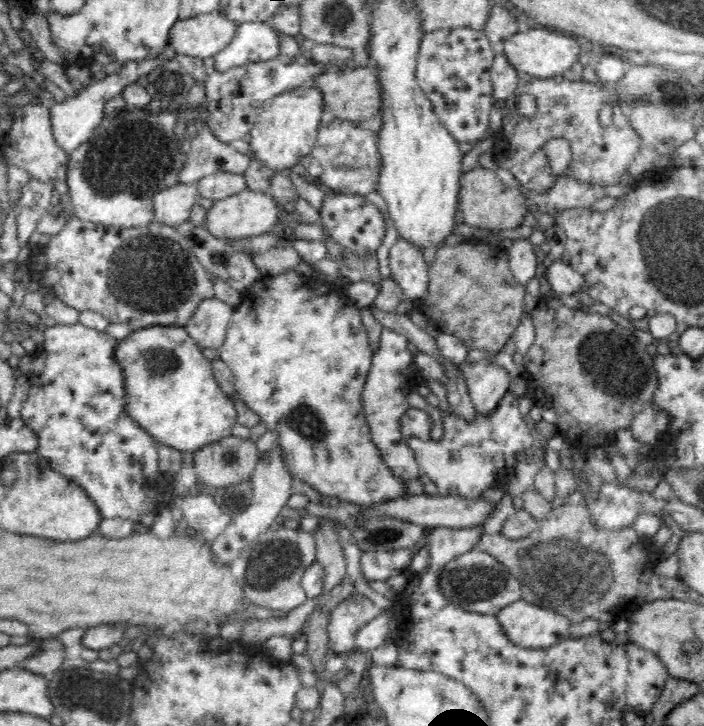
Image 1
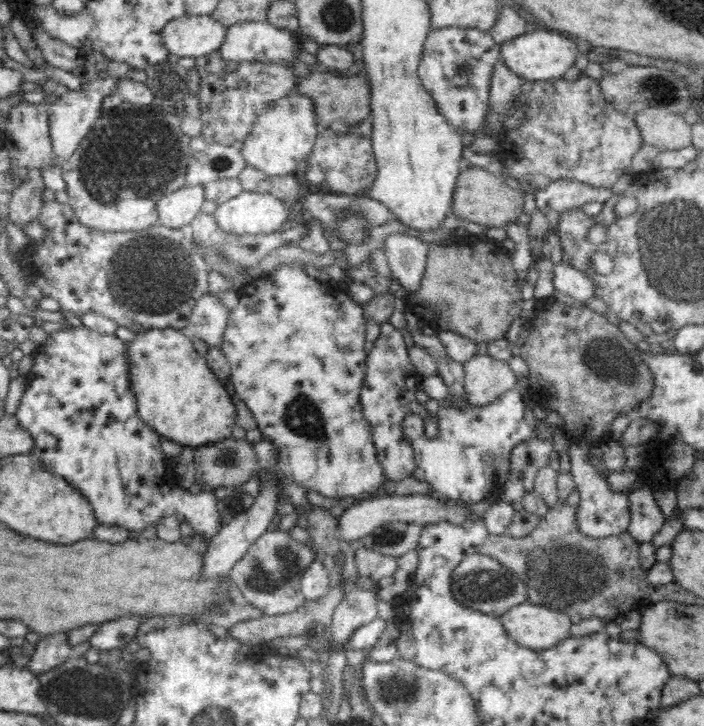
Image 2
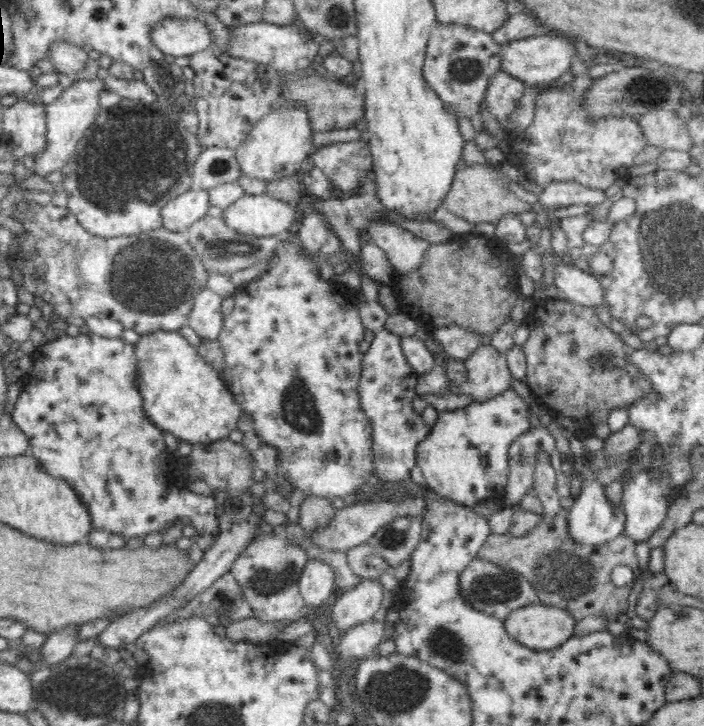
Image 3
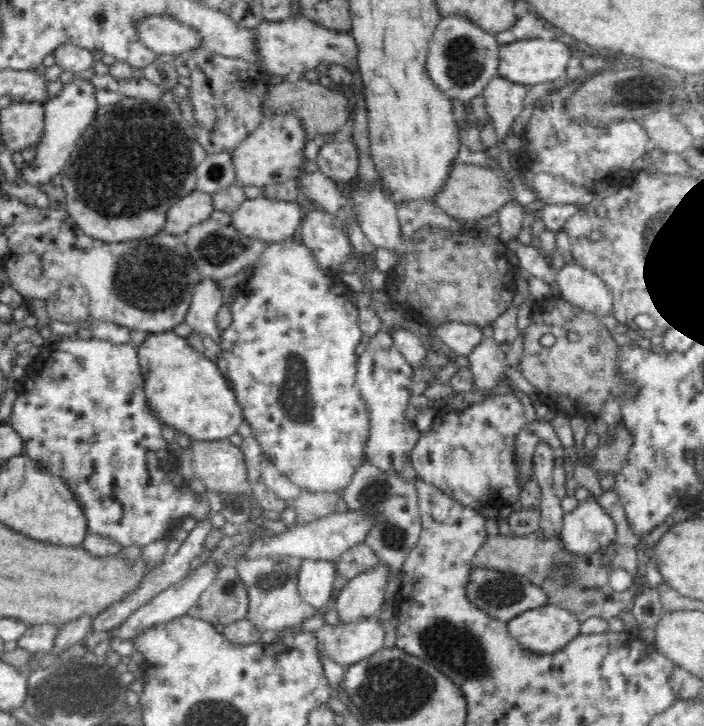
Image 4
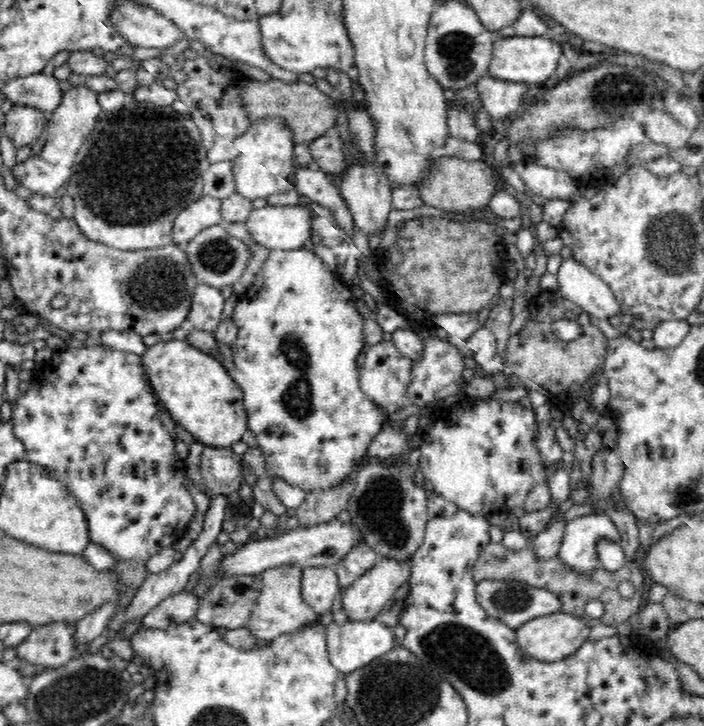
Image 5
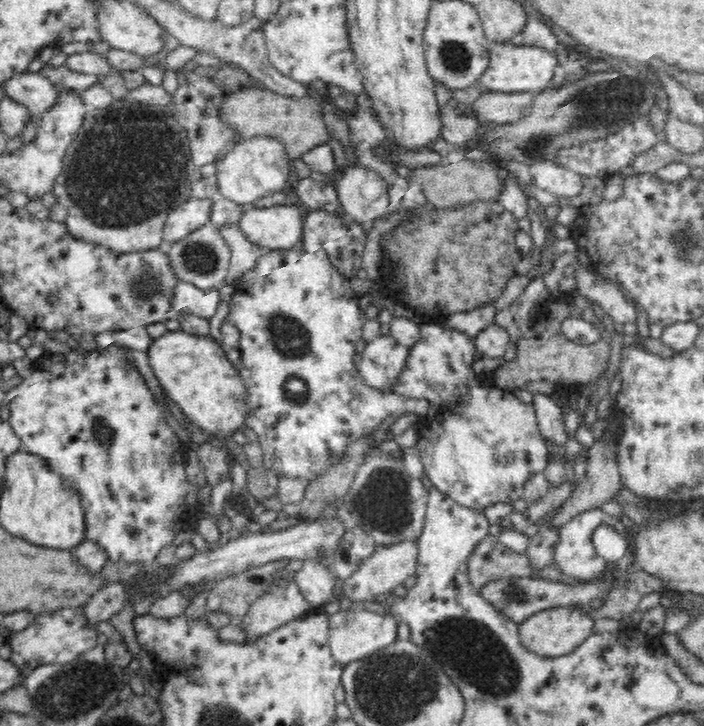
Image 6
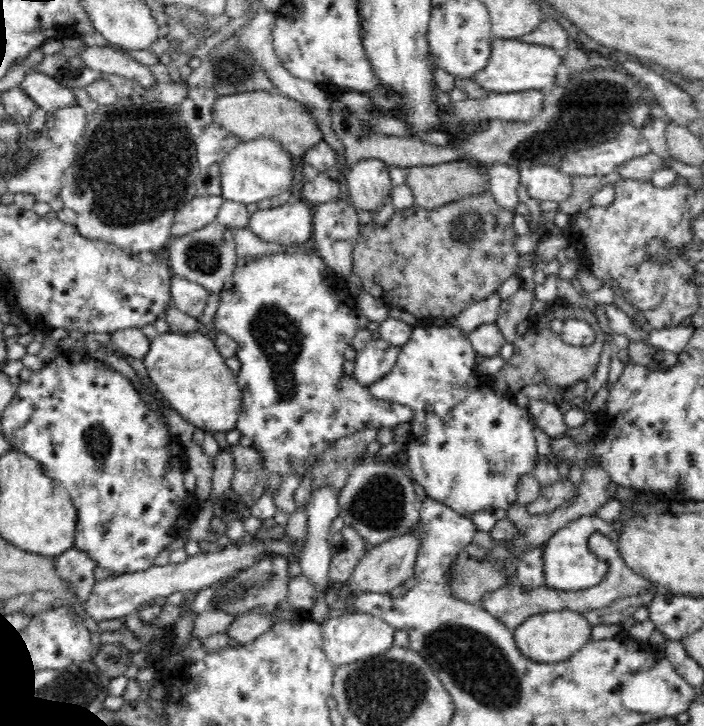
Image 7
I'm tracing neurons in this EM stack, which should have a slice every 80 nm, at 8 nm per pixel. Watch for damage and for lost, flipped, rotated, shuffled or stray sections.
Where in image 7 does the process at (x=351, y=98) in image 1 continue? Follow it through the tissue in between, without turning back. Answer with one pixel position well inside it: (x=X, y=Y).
(x=249, y=116)

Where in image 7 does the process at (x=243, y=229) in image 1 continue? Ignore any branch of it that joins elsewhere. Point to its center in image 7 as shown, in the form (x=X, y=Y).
(x=291, y=224)

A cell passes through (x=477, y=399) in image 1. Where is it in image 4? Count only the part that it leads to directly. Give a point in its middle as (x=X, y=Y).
(x=487, y=362)

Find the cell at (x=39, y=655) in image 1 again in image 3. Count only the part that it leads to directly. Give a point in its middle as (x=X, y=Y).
(x=60, y=646)

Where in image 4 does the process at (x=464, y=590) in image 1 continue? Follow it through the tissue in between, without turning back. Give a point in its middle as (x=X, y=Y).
(x=503, y=595)

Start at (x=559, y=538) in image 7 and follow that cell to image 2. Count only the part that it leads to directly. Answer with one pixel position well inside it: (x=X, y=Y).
(x=602, y=514)

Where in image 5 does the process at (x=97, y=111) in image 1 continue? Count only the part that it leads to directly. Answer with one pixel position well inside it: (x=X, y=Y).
(x=79, y=115)

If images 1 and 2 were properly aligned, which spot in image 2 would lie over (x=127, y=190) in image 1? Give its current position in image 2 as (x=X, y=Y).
(x=127, y=190)

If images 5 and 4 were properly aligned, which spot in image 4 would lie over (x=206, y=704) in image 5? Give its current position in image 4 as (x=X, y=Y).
(x=200, y=699)

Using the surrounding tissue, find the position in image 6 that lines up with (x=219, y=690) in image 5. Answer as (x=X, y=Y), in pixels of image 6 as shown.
(x=219, y=682)

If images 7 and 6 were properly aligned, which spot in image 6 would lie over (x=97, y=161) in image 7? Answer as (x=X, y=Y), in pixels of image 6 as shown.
(x=91, y=164)

